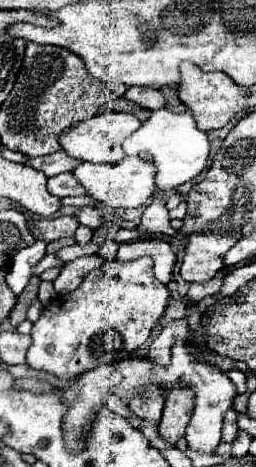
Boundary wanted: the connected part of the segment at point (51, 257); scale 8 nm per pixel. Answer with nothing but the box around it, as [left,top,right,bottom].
[35,254,65,276]

